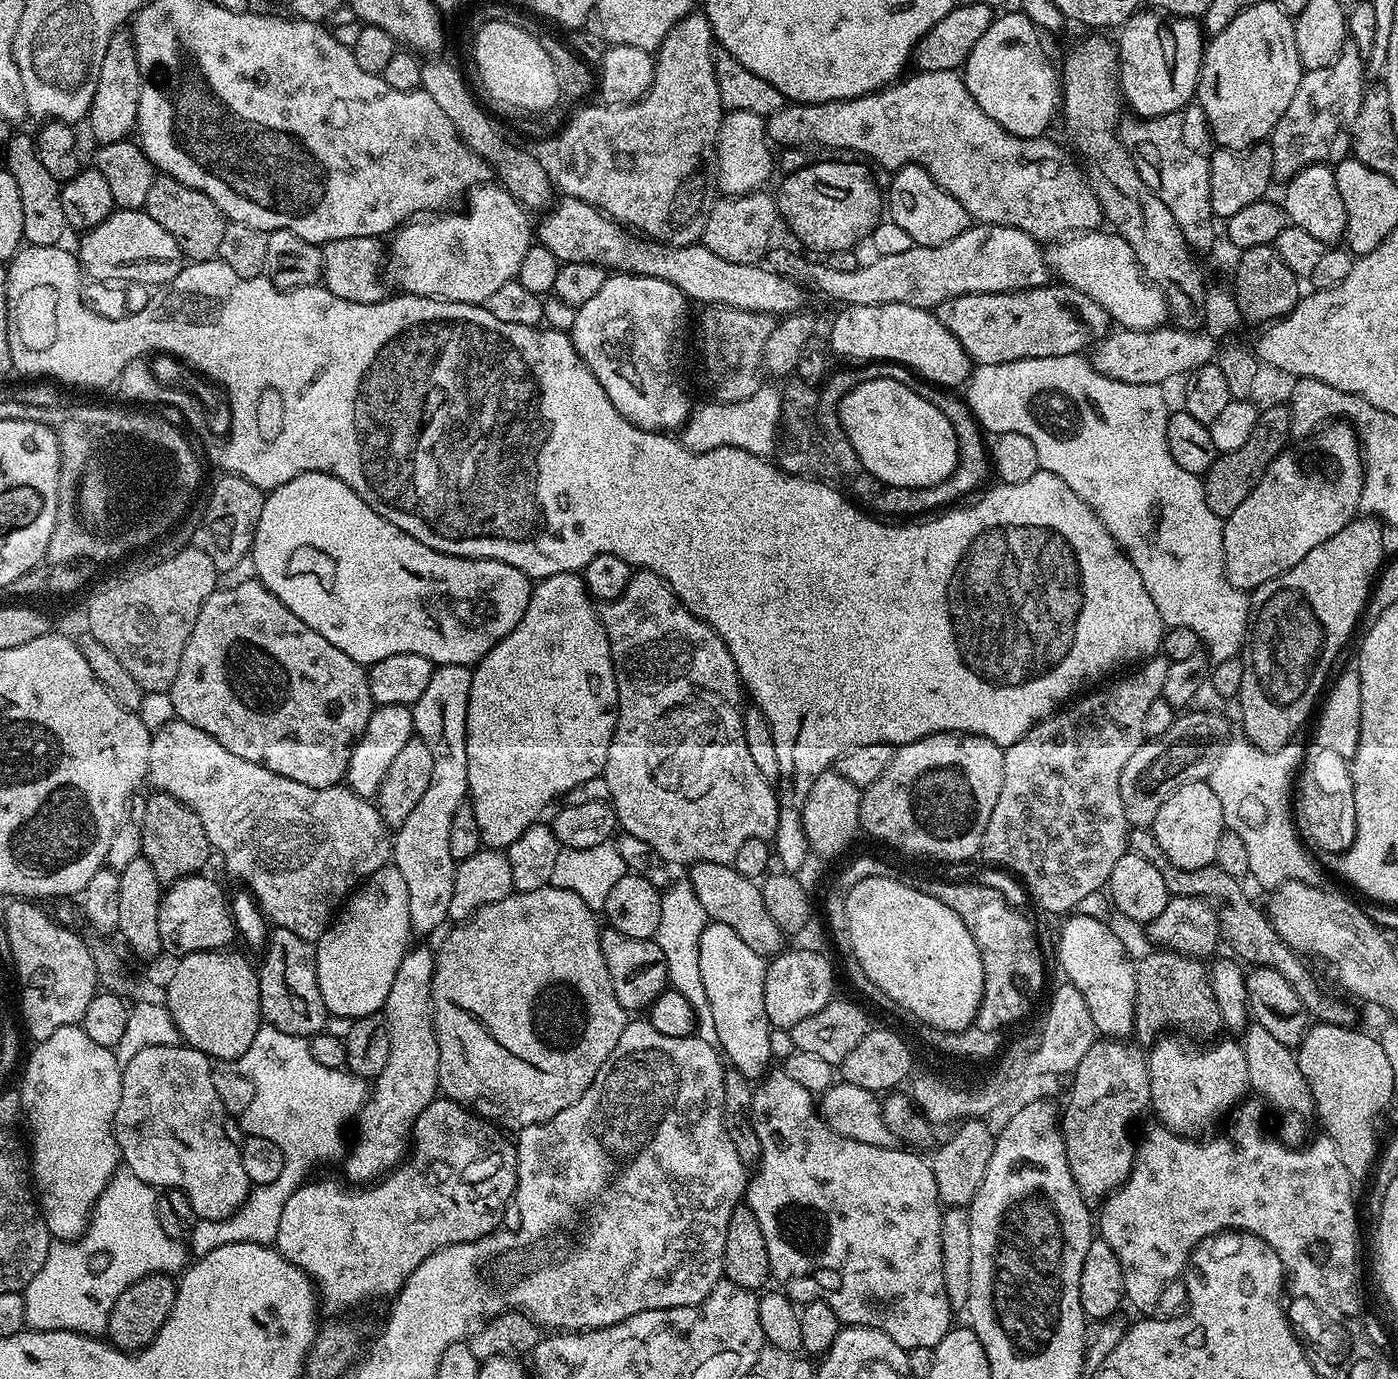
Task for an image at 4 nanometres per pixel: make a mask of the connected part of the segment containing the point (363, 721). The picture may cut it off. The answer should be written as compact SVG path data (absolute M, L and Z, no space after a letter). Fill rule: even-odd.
M259 579L250 581L244 588L237 588L232 592L220 593L206 598L207 608L198 622L194 622L194 630L186 642L186 650L182 650L182 662L178 666L178 674L174 678L168 694L173 700L175 719L190 722L190 726L198 726L210 738L222 742L230 754L238 754L238 758L246 758L255 764L261 764L266 770L274 774L282 774L294 782L302 782L302 786L315 788L335 788L347 777L348 763L352 757L352 749L357 747L358 741L363 737L374 711L374 701L368 685L368 673L365 665L354 662L350 654L342 654L338 646L326 642L318 630L306 626L302 618L298 618L286 607L274 593Z

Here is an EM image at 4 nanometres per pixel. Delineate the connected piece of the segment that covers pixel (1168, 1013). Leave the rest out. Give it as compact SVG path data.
M1159 951L1148 952L1141 960L1135 961L1136 997L1132 1027L1135 1039L1141 1045L1148 1046L1161 1035L1162 1030L1175 1030L1180 1034L1189 1032L1192 1036L1208 1036L1204 1038L1215 1037L1215 1032L1221 1031L1222 1021L1206 964L1204 968L1205 961L1178 952Z

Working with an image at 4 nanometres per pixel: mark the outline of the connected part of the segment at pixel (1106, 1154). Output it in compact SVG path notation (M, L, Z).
M1097 1038L1090 1046L1090 1050L1086 1050L1086 1055L1082 1057L1082 1062L1078 1062L1076 1071L1071 1073L1070 1080L1072 1080L1072 1089L1068 1092L1068 1105L1062 1108L1062 1115L1059 1117L1060 1133L1064 1136L1064 1145L1066 1146L1066 1158L1070 1162L1070 1174L1074 1178L1074 1182L1078 1186L1078 1190L1083 1194L1084 1199L1089 1202L1103 1201L1108 1193L1119 1188L1123 1184L1125 1178L1130 1174L1132 1163L1136 1157L1136 1144L1134 1143L1134 1136L1132 1140L1132 1123L1139 1118L1145 1111L1149 1111L1152 1099L1150 1098L1150 1074L1148 1073L1148 1062L1145 1053L1141 1051L1135 1043L1125 1042L1120 1038Z

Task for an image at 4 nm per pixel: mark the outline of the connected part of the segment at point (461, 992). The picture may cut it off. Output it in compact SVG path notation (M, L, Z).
M547 887L529 892L513 891L511 896L498 902L490 902L490 906L479 908L470 919L457 923L456 928L435 949L436 973L432 979L432 1015L436 1026L438 1042L438 1078L439 1091L455 1104L460 1104L483 1116L485 1120L501 1129L519 1130L526 1126L545 1124L554 1114L566 1110L574 1102L578 1102L582 1091L580 1084L580 1056L589 1052L592 1055L593 1069L601 1068L610 1058L610 1050L618 1046L618 1038L622 1038L622 1030L630 1022L629 1013L618 1002L614 994L614 986L610 982L610 974L606 970L606 958L602 958L600 945L601 925L596 925L593 905L582 902L578 894L570 890Z

